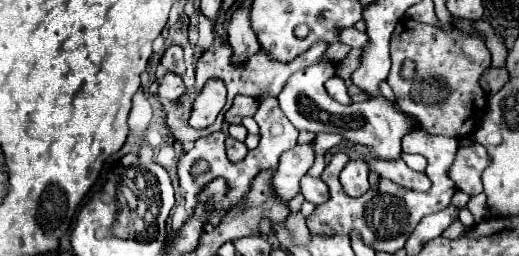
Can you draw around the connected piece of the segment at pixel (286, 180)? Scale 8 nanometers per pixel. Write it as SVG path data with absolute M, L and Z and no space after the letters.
M298 144L280 156L280 164L272 176L274 196L282 202L290 202L300 192L300 178L314 164L314 146Z

